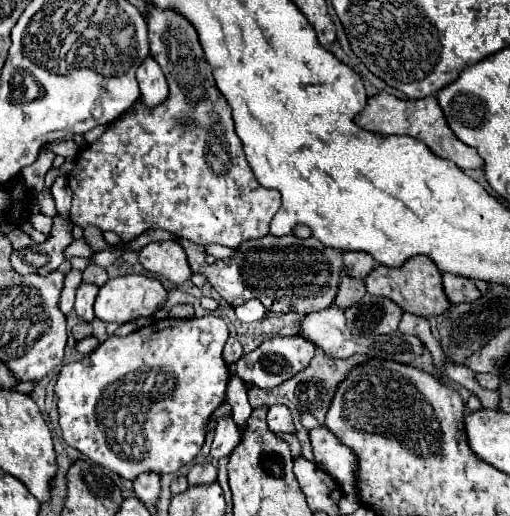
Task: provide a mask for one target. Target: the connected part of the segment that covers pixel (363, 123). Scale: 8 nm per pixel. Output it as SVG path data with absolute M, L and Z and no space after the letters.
M378 94L374 98L368 98L368 106L358 114L356 124L368 132L376 132L382 136L392 136L392 134L408 134L418 140L422 140L436 156L446 158L454 162L458 168L468 170L468 168L484 168L482 158L478 152L464 142L456 138L456 134L450 130L446 124L446 118L442 114L442 108L438 106L438 100L434 96L426 96L422 100L400 100L392 94Z

